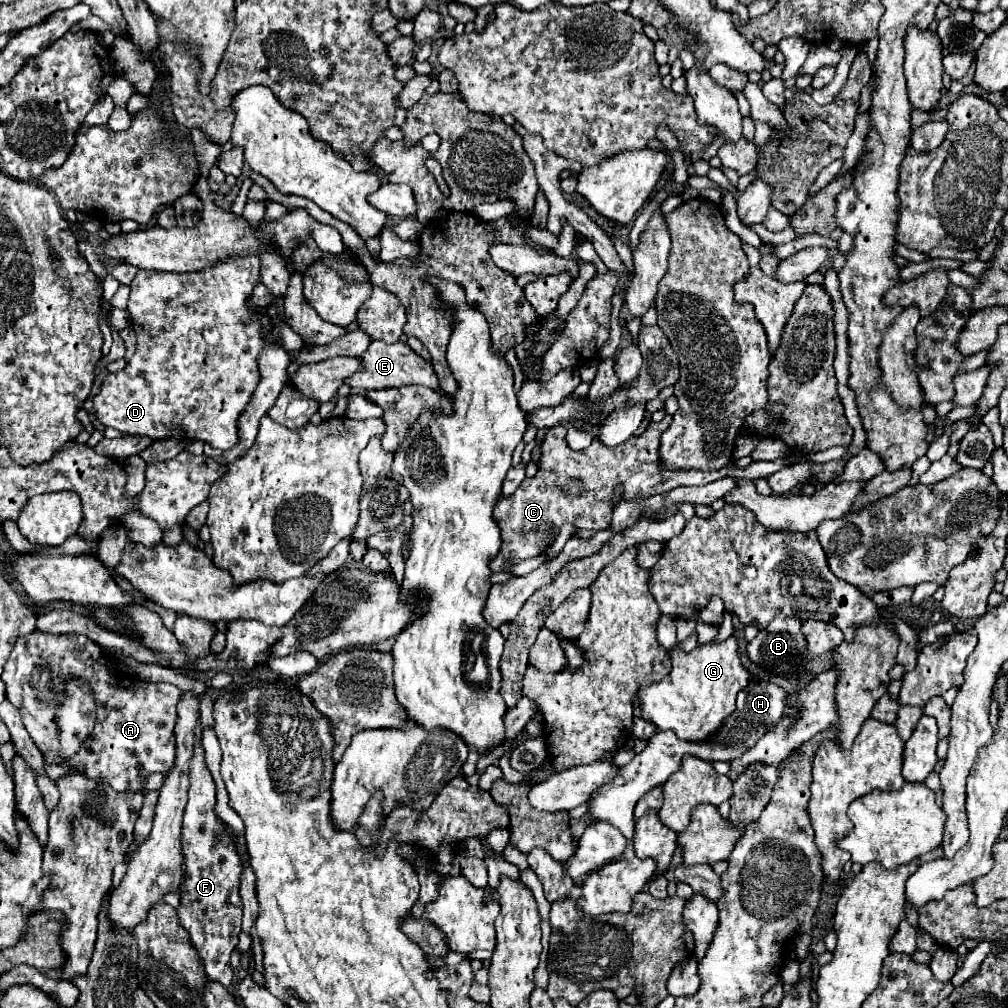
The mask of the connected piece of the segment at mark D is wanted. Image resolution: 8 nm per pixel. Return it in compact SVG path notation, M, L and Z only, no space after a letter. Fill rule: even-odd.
M228 259L224 263L218 263L216 267L208 269L208 271L198 271L198 273L164 273L164 271L144 271L138 269L134 281L130 283L132 293L130 293L130 301L128 301L128 313L132 317L132 329L138 337L136 343L136 353L130 359L130 363L126 365L126 369L108 375L102 385L100 391L96 393L96 397L92 399L94 411L96 411L96 419L102 425L110 425L114 429L118 429L124 435L140 435L140 437L152 437L152 439L184 439L184 441L206 441L208 445L216 447L216 449L232 449L240 443L240 435L238 435L238 419L240 415L246 411L258 381L260 381L260 371L258 371L258 355L264 351L264 343L266 343L266 335L262 331L262 313L260 311L252 311L248 307L250 295L254 291L254 287L260 283L260 259Z

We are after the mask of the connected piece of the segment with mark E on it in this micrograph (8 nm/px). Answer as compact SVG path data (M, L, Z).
M374 341L368 347L368 351L362 355L362 359L364 359L364 371L360 371L360 375L354 375L352 379L348 379L350 387L374 391L374 389L392 389L392 387L402 387L402 385L422 385L422 387L440 391L440 381L438 381L438 375L436 375L432 363L422 359L420 355L416 355L404 341L398 341L392 345L388 345L384 341Z

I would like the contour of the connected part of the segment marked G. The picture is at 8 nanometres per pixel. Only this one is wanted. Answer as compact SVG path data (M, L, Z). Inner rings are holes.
M730 635L726 641L710 641L692 651L682 651L680 645L674 645L670 659L672 669L666 677L644 683L638 689L642 715L652 719L658 729L672 729L684 741L704 741L736 709L736 695L750 679L750 671L740 661L738 639Z

